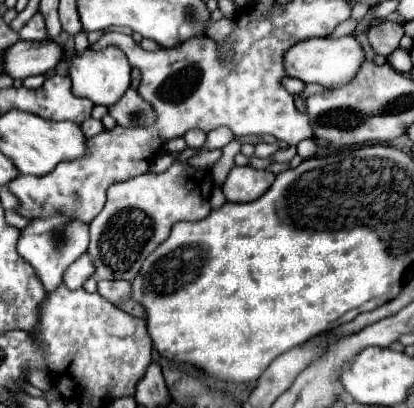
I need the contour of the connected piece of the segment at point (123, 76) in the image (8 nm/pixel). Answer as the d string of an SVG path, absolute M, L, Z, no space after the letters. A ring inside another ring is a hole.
M108 46L104 50L84 50L82 54L76 54L72 56L72 62L70 62L70 78L72 78L72 92L76 96L82 96L82 98L88 98L92 100L94 104L104 104L104 106L112 106L116 104L122 94L128 90L130 86L130 70L132 66L128 64L126 56L114 48L114 46Z

